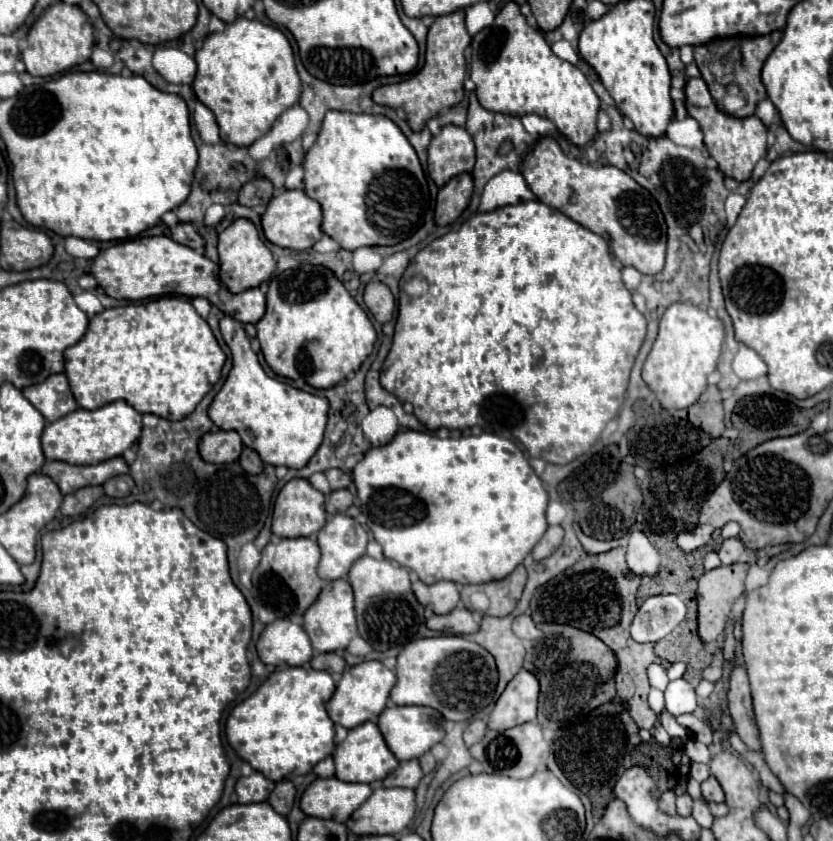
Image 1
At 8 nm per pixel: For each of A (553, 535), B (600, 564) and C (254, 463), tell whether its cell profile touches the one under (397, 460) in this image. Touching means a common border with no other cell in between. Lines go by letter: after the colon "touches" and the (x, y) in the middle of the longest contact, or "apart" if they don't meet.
A: touches (537, 541)
B: apart
C: apart

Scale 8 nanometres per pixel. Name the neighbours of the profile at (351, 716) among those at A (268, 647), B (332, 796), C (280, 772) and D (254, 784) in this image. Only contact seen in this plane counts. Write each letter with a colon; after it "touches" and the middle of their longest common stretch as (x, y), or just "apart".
A: apart
B: apart
C: touches (327, 703)
D: apart

